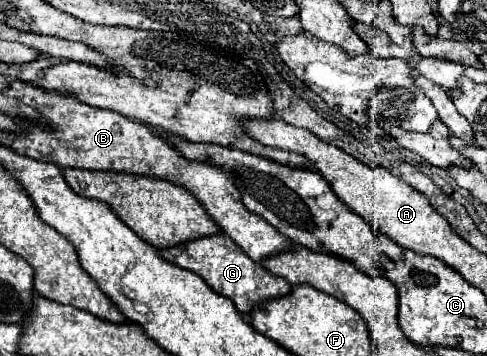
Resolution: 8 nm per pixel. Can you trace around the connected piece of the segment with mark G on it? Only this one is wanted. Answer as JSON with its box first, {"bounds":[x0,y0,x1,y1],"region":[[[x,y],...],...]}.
{"bounds":[159,234,291,314],"region":[[[225,234],[203,236],[197,240],[185,242],[181,246],[163,248],[159,250],[159,256],[183,270],[191,270],[199,274],[217,294],[233,300],[233,304],[241,314],[249,314],[249,310],[259,302],[263,302],[265,298],[283,296],[291,290],[291,284],[285,278],[269,274],[259,262],[253,262],[247,254],[243,254],[243,250],[235,242],[231,242],[231,238],[227,238]]]}

